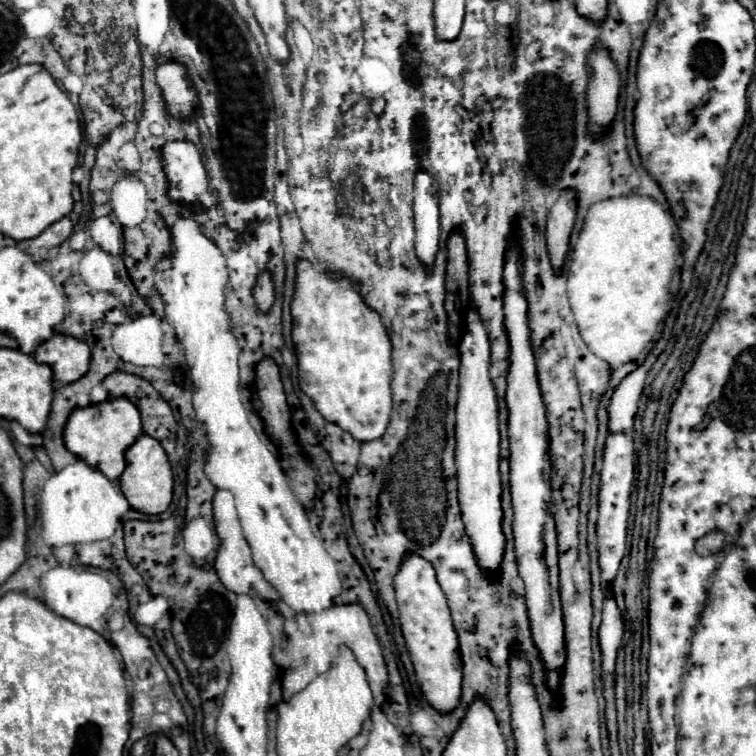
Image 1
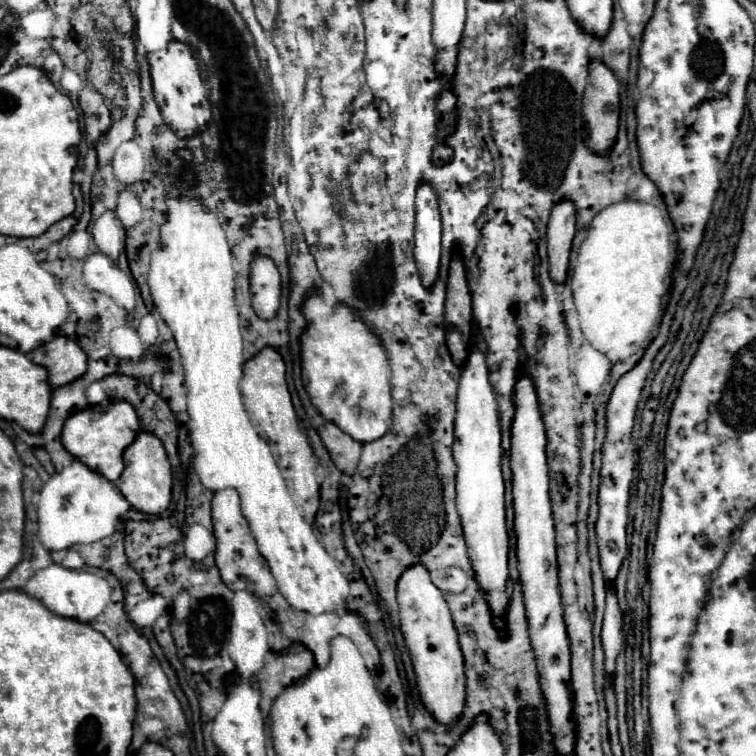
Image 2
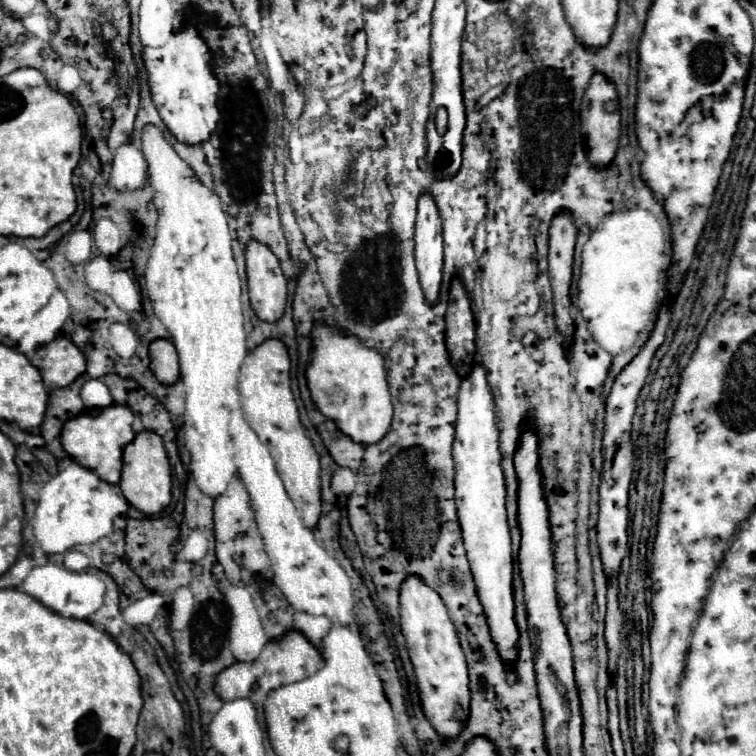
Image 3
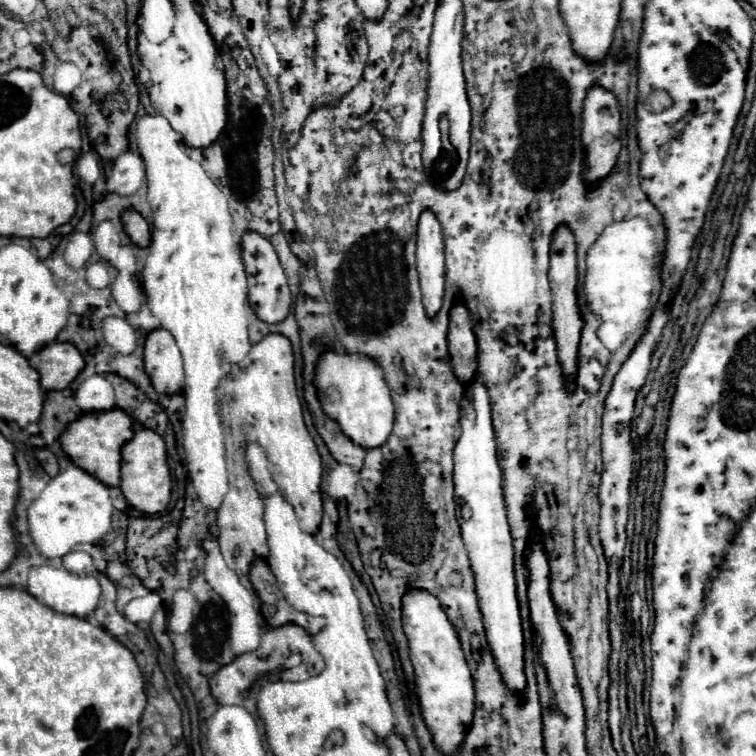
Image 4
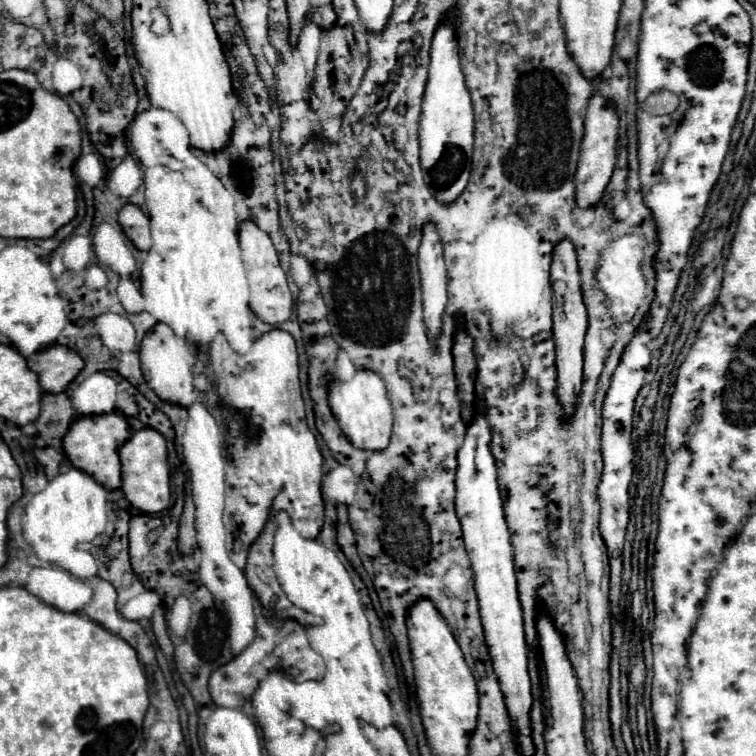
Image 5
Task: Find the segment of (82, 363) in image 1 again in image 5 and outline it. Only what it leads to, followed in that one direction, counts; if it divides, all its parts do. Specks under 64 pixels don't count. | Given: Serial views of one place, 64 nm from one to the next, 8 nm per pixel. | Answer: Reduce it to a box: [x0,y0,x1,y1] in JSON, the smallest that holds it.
[28,344,82,394]

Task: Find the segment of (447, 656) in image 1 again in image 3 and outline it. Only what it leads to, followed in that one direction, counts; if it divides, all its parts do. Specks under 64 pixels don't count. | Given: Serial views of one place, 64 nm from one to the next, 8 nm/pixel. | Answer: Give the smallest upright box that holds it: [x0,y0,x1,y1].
[400,576,470,738]

